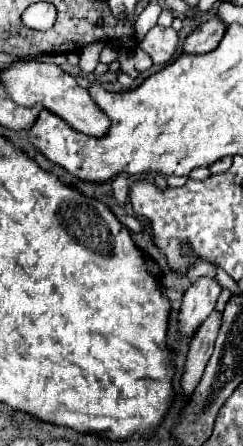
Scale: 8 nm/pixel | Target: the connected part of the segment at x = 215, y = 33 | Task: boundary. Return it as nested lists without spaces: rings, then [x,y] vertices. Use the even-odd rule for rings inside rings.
[[[209,18],[207,22],[201,22],[181,44],[181,50],[187,54],[207,54],[217,48],[225,34],[225,26],[219,24],[219,20]]]

